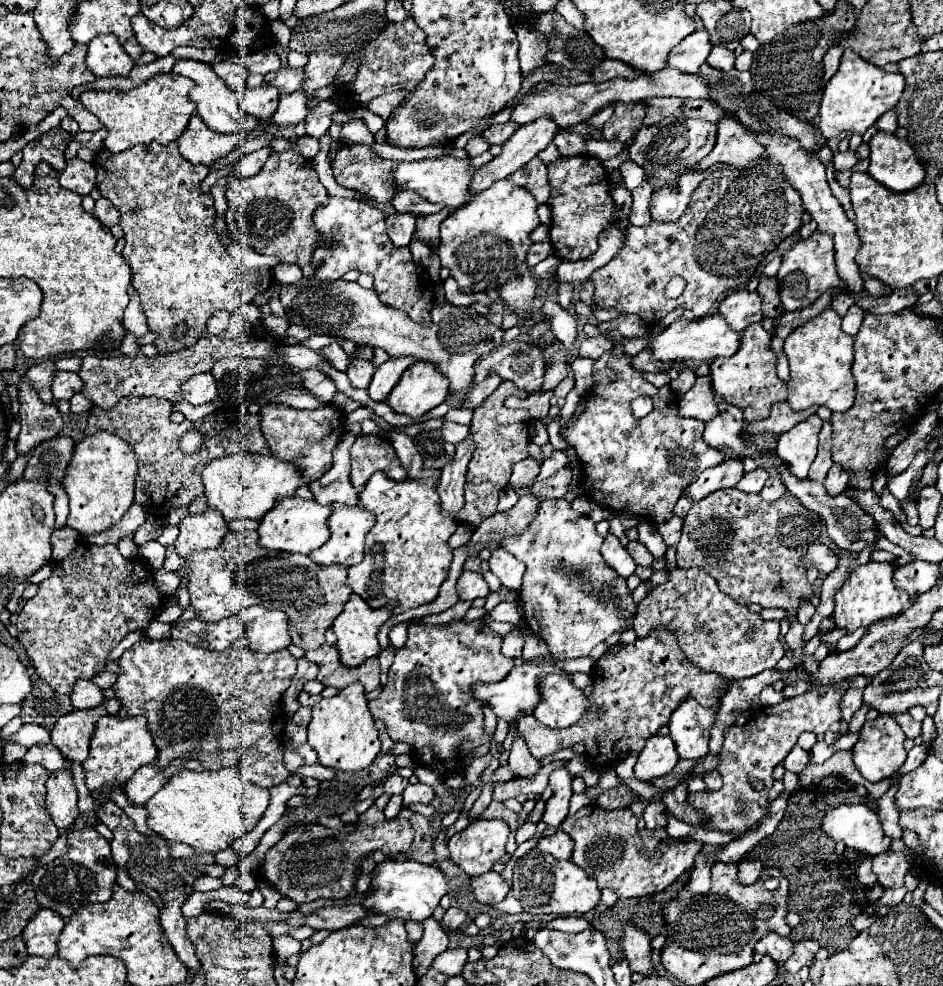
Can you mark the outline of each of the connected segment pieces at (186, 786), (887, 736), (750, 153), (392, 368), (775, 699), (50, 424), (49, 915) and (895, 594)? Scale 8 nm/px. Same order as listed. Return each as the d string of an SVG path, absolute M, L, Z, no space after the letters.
M225 767L219 771L189 771L175 773L161 791L149 801L149 827L169 841L181 841L199 853L219 853L233 841L249 833L263 817L269 805L269 789L261 789L243 781L239 769Z
M883 713L875 721L865 721L865 725L859 733L859 741L853 747L855 767L871 783L891 777L907 759L907 751L903 749L903 741L905 741L905 733L903 733L903 729L899 729L899 723L895 721L893 715Z
M721 119L717 127L719 127L717 145L713 147L713 151L693 167L687 167L687 171L705 171L715 163L725 163L735 169L745 169L755 165L763 157L761 145L751 133L743 129L741 123L731 119Z
M391 357L387 363L375 369L373 381L369 385L369 397L375 401L385 401L391 389L397 385L403 371L415 363L415 357Z
M768 686L761 691L759 694L761 697L761 703L763 703L763 707L769 707L769 705L777 705L777 703L781 703L783 699L785 699L785 695L781 693L781 691L775 691L773 686Z
M27 377L19 383L19 423L21 433L17 437L17 455L27 455L41 441L53 439L61 429L61 413L55 405L45 405L29 385Z
M39 909L31 923L23 929L23 939L29 955L53 957L57 953L57 937L63 929L63 917L53 909Z
M869 561L867 565L859 565L851 569L843 587L835 595L833 619L837 627L847 629L847 633L853 633L859 627L869 627L871 623L881 621L893 613L901 613L909 605L909 595L905 591L895 589L891 581L893 573L895 567L891 563L877 563L877 561Z

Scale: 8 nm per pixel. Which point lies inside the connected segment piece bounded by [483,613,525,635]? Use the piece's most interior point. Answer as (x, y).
(502, 628)

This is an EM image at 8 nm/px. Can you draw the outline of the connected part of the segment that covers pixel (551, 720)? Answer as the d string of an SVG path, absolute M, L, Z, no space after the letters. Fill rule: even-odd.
M549 673L547 677L539 677L539 691L541 701L533 715L551 729L565 729L575 725L589 709L587 697L565 673Z

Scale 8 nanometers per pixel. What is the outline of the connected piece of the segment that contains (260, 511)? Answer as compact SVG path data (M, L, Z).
M235 453L221 459L213 459L201 473L205 485L207 507L223 513L227 521L233 519L255 519L261 521L263 515L275 507L279 499L293 497L301 479L293 463L279 461L275 455L253 455Z

